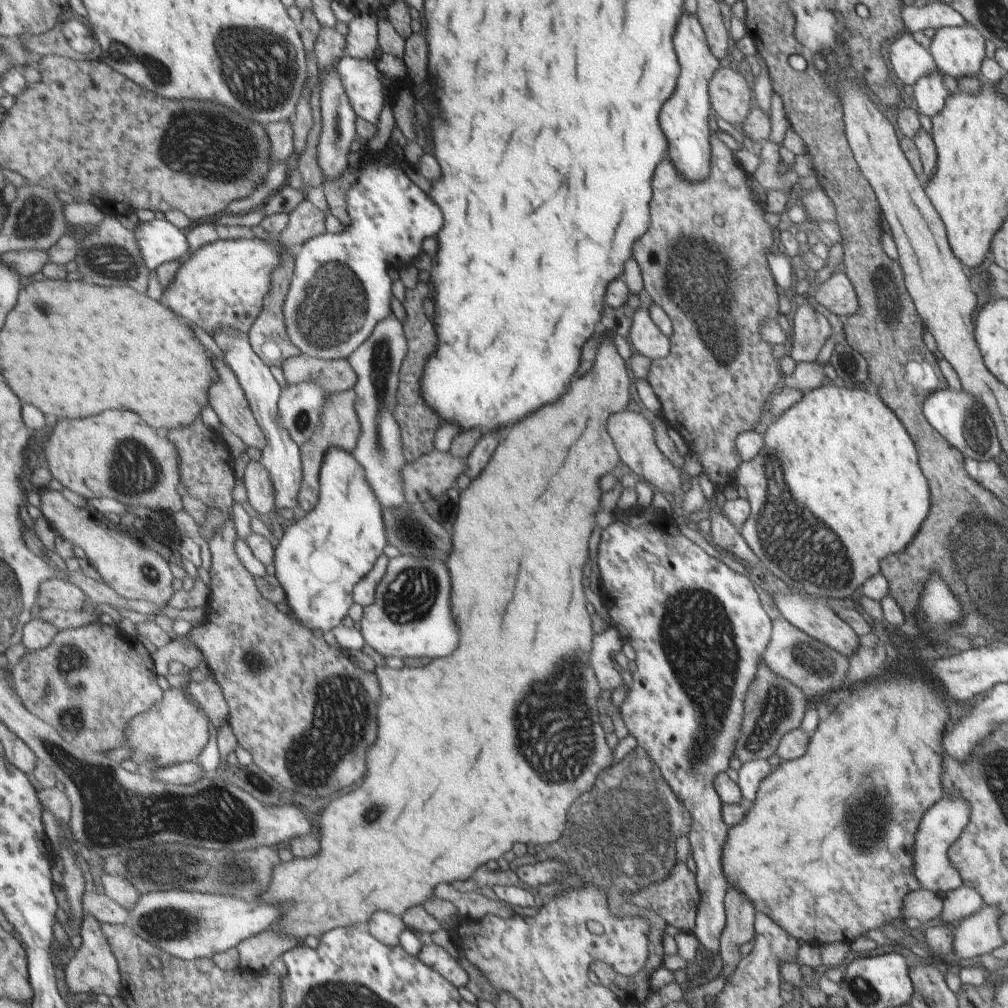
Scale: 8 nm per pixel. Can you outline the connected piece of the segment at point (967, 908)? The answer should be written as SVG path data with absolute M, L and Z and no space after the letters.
M963 885L950 890L942 896L940 919L945 925L950 922L959 922L965 917L978 913L984 906L978 891Z

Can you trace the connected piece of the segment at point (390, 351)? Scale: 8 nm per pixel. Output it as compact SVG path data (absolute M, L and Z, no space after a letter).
M391 313L377 321L370 336L347 358L356 381L354 409L360 424L360 435L352 455L362 464L366 481L370 484L381 507L399 507L405 503L401 488L400 468L407 462L401 452L398 422L393 418L398 370L407 352L402 324Z

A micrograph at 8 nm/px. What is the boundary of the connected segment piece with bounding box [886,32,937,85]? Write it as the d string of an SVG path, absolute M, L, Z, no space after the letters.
M911 32L889 43L886 52L887 60L891 64L897 78L903 84L912 85L919 77L932 73L935 66L928 49L923 48L914 38Z

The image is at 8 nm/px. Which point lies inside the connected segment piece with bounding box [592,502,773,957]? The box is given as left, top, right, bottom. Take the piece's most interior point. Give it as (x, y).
(698, 631)

